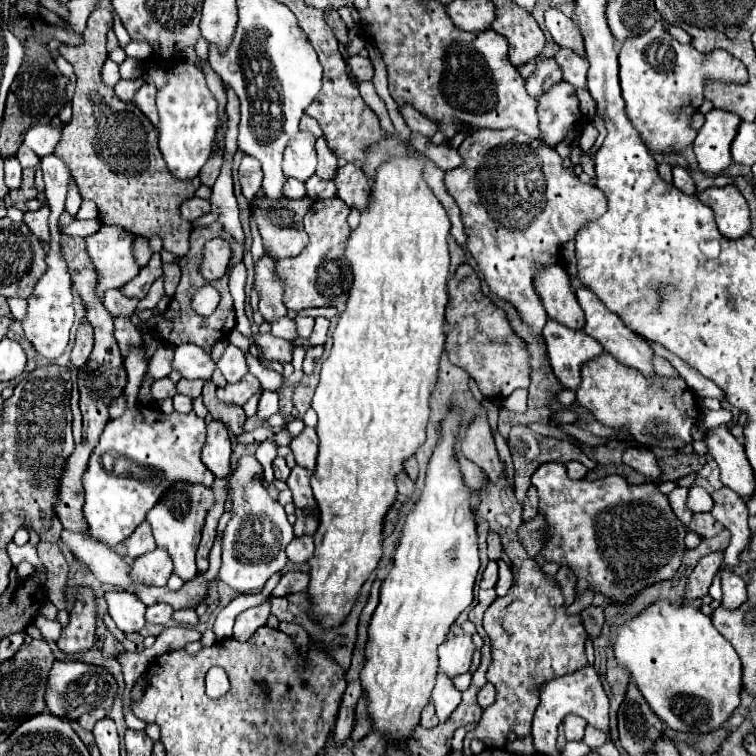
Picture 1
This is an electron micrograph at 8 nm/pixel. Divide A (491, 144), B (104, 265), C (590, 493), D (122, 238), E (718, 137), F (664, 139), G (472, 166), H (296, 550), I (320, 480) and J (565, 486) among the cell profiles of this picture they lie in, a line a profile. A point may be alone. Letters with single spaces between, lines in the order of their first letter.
A G
B D
C J
E
F
H
I

